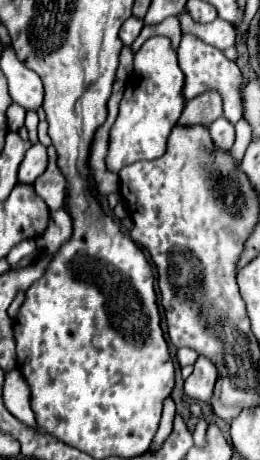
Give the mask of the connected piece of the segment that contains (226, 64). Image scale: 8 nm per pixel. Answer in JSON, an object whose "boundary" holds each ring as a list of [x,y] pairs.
{"boundary":[[[182,36],[180,48],[178,48],[178,64],[186,76],[184,80],[184,98],[190,100],[207,90],[218,91],[222,96],[224,117],[232,124],[237,123],[242,118],[242,101],[240,98],[240,70],[236,66],[236,62],[228,60],[220,50],[216,50],[214,46],[202,42],[196,36]]]}

